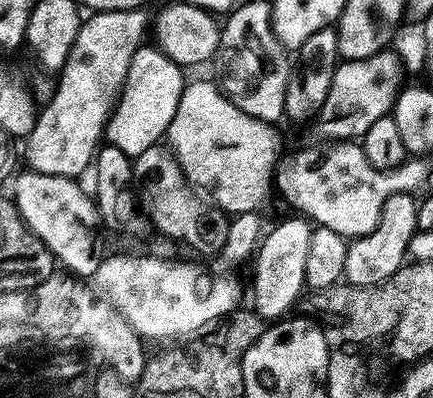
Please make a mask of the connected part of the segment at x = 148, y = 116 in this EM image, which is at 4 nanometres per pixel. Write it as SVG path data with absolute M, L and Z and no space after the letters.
M158 45L139 46L137 52L133 52L129 72L123 81L123 91L119 94L119 100L111 111L111 119L107 122L106 141L127 154L131 160L152 149L158 143L155 141L158 138L160 141L166 135L177 112L177 104L185 85L183 74L184 67L178 66Z

